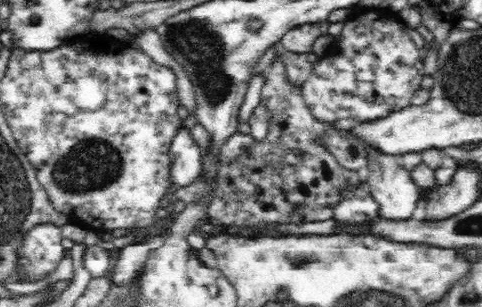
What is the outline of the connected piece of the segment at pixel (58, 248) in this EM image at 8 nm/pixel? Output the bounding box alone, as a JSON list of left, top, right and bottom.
[19,223,64,282]

